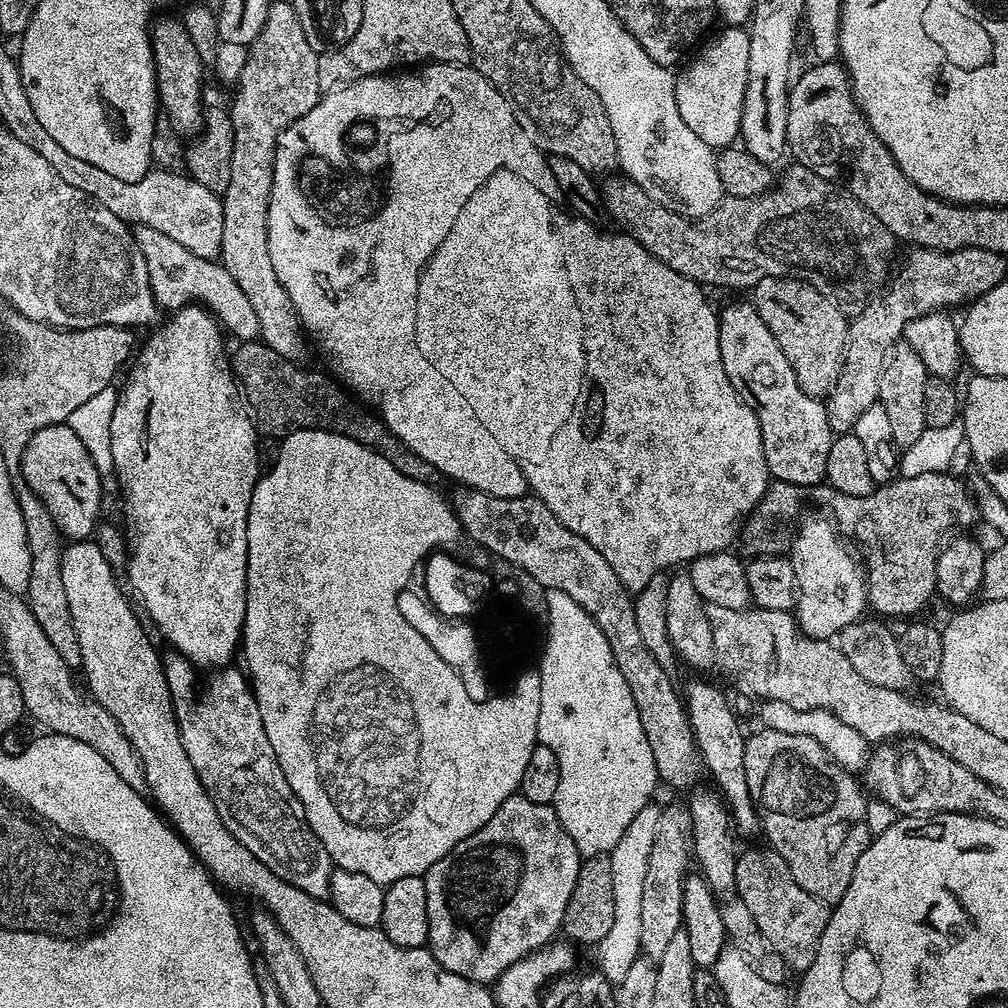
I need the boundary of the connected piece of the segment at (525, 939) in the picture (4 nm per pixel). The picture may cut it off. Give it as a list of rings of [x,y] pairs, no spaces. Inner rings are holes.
[[[514,794],[498,806],[486,826],[458,842],[450,854],[424,873],[428,951],[446,970],[476,984],[491,985],[514,962],[543,948],[555,932],[561,931],[566,902],[570,902],[574,882],[578,882],[581,859],[574,838],[566,834],[552,804],[530,802],[521,794]]]

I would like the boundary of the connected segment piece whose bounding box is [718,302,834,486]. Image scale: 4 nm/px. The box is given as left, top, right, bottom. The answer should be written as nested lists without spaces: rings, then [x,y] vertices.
[[[728,304],[724,309],[719,309],[718,315],[722,366],[726,370],[726,378],[732,383],[732,389],[740,399],[747,402],[756,416],[762,434],[762,450],[769,477],[773,481],[781,480],[787,484],[819,485],[826,477],[826,457],[830,455],[830,446],[834,439],[828,422],[827,407],[817,397],[806,394],[802,386],[798,386],[794,370],[790,362],[786,362],[786,354],[782,354],[774,334],[770,334],[766,322],[762,322],[762,318],[757,314],[755,304]]]

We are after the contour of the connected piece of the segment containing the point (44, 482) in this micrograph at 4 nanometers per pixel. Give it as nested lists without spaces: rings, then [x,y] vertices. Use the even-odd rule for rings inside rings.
[[[68,423],[46,426],[42,430],[38,430],[38,434],[34,434],[34,438],[30,438],[30,446],[26,446],[20,459],[19,475],[24,476],[23,483],[31,492],[38,494],[38,498],[46,506],[46,510],[50,510],[54,522],[60,527],[61,537],[75,542],[89,539],[95,533],[98,521],[101,519],[99,516],[102,475],[95,466],[90,451],[86,450],[86,446],[82,444],[82,439],[78,438],[78,434],[74,430],[70,430]]]

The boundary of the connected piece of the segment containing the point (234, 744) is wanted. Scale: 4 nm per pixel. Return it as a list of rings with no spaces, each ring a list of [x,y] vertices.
[[[175,650],[169,653],[163,661],[172,713],[176,715],[182,746],[190,762],[194,762],[194,770],[210,794],[214,810],[218,810],[218,818],[278,878],[311,896],[327,897],[332,859],[308,825],[302,802],[290,790],[282,766],[274,758],[274,746],[266,738],[247,675],[241,669],[239,672],[233,666],[224,666],[200,677],[197,665]]]

